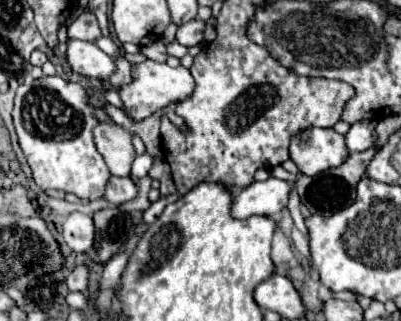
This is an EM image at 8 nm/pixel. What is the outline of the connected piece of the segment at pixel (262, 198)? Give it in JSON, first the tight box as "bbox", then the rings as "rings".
{"bbox":[230,178,292,218],"rings":[[[268,178],[266,182],[252,182],[240,190],[230,208],[232,218],[250,218],[250,216],[276,216],[288,204],[288,192],[292,190],[290,182]]]}

